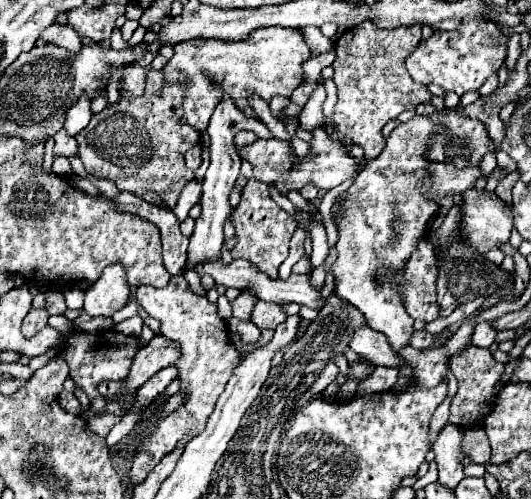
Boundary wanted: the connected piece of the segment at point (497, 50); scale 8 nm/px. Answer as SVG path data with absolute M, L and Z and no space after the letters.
M462 19L462 27L456 27L454 31L434 31L430 39L420 41L418 47L412 51L412 55L406 59L406 69L410 77L422 85L440 85L446 91L452 91L456 95L464 95L466 91L478 89L484 85L484 81L492 75L498 73L506 59L506 35L498 29L498 25L490 19Z

